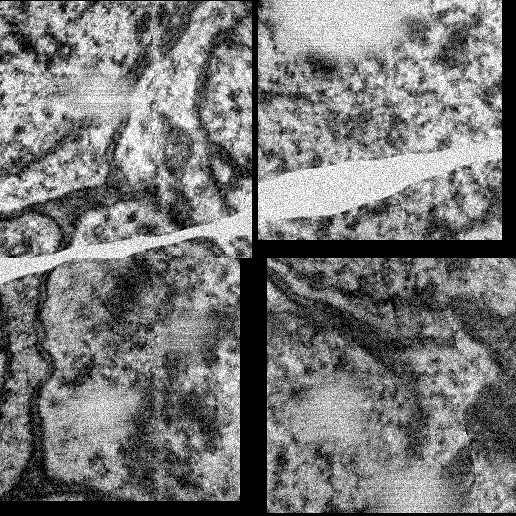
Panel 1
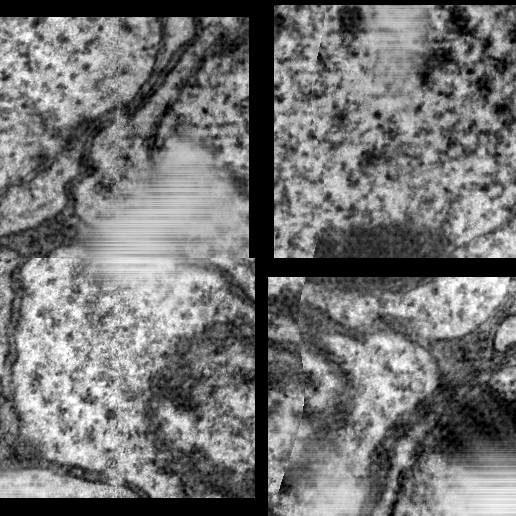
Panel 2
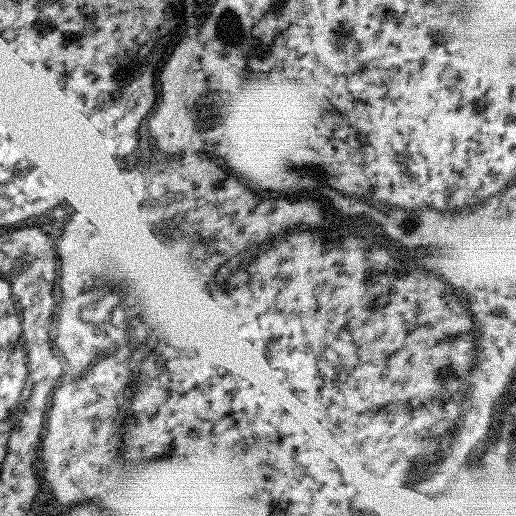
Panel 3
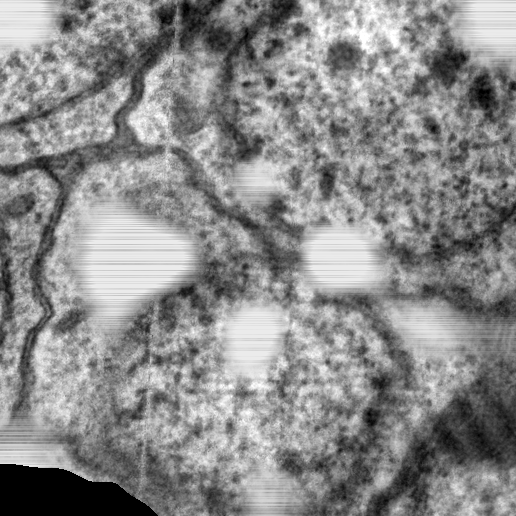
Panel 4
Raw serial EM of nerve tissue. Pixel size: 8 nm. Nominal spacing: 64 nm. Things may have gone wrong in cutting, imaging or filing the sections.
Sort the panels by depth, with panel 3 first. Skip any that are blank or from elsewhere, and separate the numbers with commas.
3, 4, 1, 2

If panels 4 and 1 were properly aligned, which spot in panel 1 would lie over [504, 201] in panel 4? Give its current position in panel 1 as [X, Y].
[491, 177]

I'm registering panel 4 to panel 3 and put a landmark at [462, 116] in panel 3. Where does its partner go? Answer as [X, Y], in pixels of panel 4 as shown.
[437, 161]

